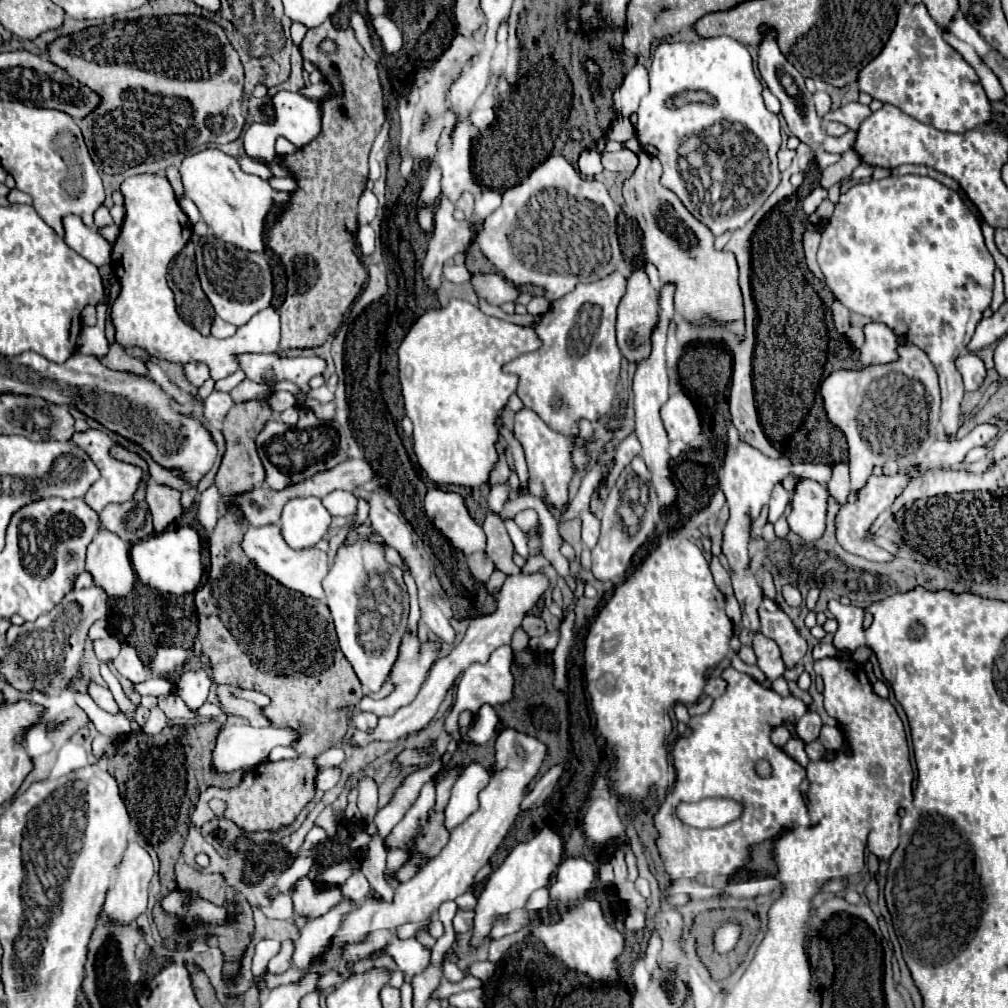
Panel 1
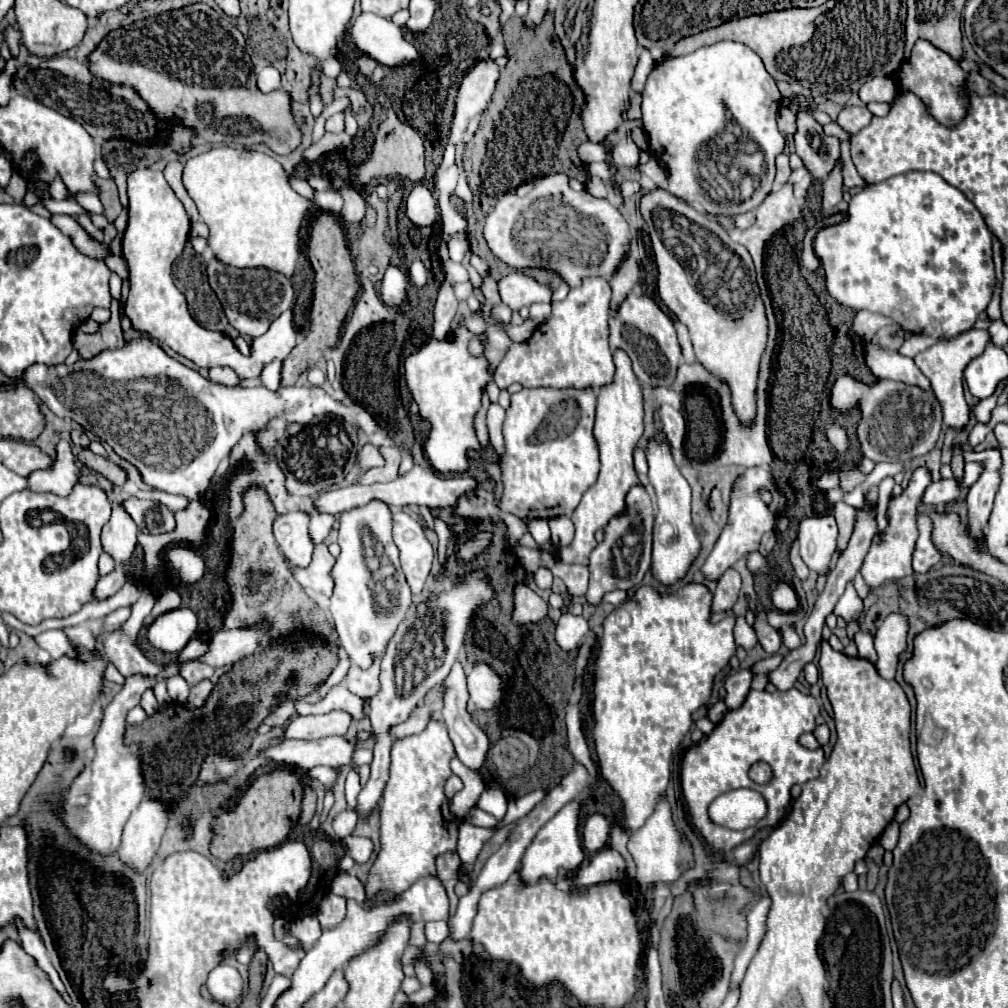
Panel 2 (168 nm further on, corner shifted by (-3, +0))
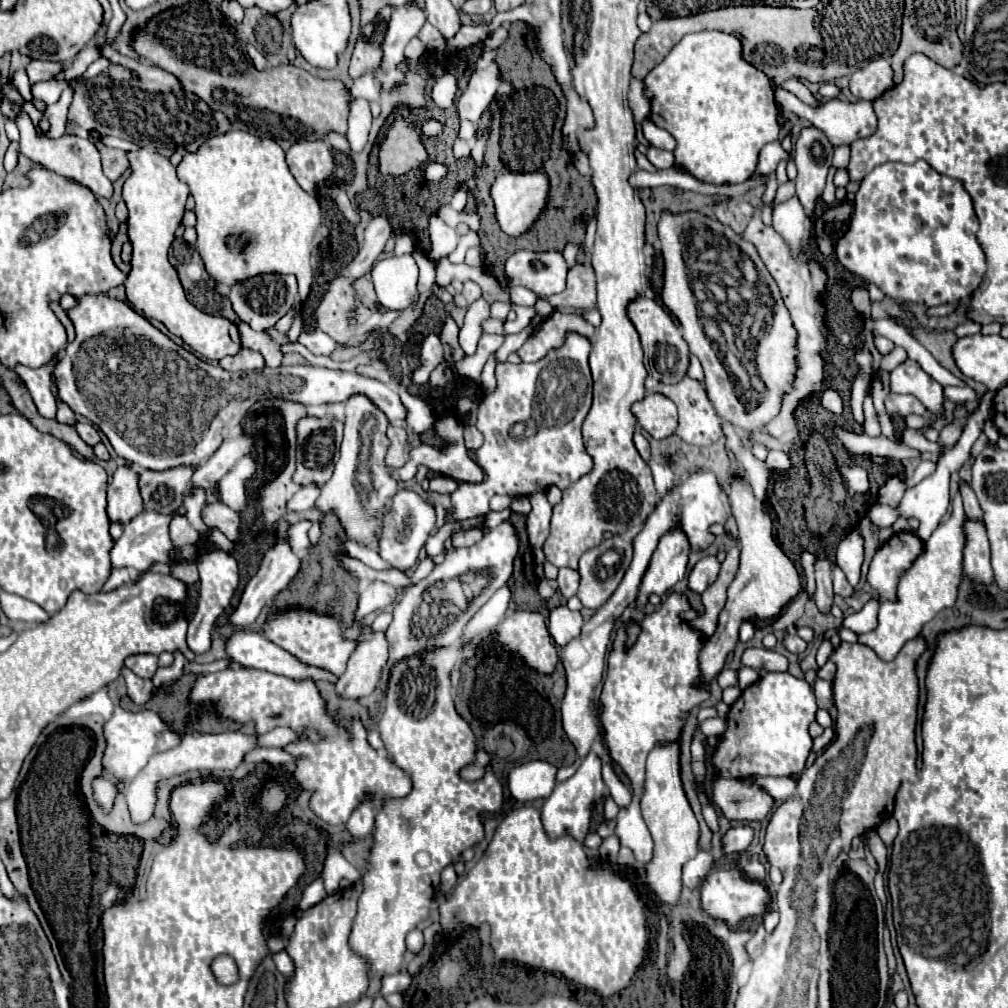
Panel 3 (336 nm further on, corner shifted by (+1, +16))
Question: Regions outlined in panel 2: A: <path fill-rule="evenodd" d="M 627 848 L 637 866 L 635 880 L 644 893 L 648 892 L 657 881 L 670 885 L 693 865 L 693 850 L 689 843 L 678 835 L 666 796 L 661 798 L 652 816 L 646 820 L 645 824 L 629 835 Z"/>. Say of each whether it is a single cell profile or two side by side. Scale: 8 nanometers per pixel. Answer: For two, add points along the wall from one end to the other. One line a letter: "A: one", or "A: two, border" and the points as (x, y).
A: one

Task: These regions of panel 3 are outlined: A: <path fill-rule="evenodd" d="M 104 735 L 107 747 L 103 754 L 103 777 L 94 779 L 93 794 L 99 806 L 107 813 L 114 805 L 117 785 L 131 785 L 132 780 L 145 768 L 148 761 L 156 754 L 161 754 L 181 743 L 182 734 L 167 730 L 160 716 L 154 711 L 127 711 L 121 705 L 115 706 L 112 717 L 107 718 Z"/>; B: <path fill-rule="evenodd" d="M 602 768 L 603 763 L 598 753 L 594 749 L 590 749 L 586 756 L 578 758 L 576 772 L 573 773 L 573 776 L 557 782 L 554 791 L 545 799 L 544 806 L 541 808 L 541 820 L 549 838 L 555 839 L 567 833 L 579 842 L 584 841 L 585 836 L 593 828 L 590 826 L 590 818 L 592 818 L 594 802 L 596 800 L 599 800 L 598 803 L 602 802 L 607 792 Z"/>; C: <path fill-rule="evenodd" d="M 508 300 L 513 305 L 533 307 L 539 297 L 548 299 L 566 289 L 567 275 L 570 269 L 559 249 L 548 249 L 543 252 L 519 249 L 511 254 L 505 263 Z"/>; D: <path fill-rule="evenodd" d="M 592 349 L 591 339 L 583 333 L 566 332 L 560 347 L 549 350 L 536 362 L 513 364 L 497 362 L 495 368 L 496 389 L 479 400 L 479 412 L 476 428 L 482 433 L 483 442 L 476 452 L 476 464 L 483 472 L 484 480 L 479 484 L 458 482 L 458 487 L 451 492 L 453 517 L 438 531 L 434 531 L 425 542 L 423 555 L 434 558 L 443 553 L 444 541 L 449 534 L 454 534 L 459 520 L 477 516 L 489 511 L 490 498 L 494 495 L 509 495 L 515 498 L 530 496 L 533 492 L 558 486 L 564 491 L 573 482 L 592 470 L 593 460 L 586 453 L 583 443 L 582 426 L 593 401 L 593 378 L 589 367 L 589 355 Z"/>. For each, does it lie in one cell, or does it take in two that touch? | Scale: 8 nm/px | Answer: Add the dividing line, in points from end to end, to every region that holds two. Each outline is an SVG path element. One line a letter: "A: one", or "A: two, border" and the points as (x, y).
A: one
B: one
C: two, border (508, 287), (520, 285), (540, 296)
D: one

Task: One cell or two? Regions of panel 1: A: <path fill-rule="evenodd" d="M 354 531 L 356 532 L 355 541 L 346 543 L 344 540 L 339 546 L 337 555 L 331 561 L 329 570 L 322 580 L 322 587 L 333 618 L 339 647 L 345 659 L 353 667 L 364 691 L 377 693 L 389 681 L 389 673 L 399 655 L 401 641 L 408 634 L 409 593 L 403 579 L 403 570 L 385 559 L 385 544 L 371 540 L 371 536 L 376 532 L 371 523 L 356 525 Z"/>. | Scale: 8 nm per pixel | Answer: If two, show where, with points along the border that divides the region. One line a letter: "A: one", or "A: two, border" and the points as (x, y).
A: one

